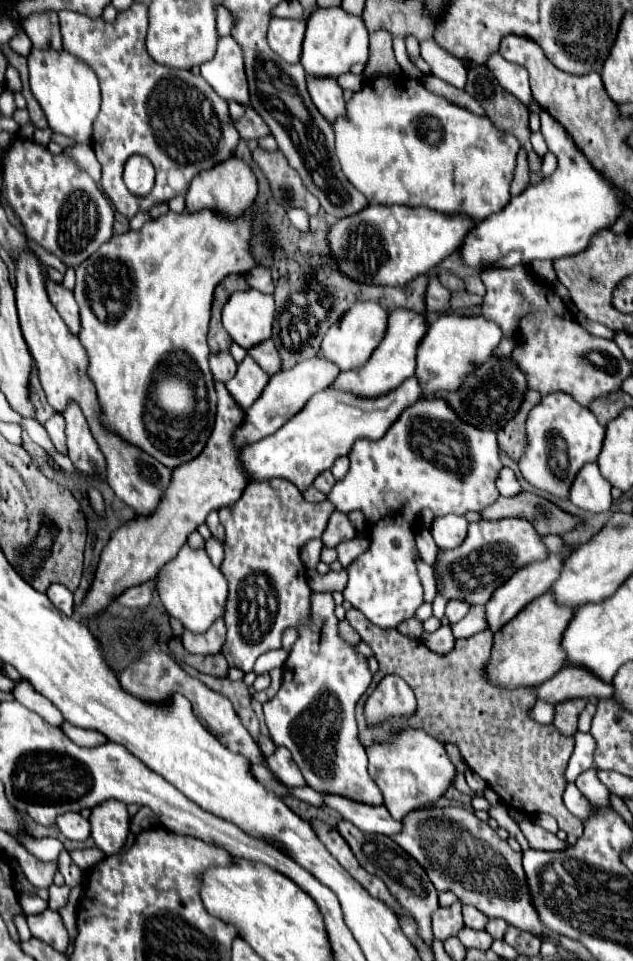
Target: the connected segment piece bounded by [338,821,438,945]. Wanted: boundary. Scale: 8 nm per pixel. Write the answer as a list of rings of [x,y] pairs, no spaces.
[[[340,821],[338,823],[338,831],[340,835],[346,839],[346,843],[350,845],[352,853],[356,855],[358,863],[370,873],[380,877],[386,887],[390,889],[390,893],[400,901],[400,905],[414,915],[418,927],[420,927],[420,937],[430,945],[432,943],[432,927],[430,927],[430,919],[432,913],[438,909],[438,891],[432,887],[426,871],[404,851],[400,849],[390,837],[384,835],[368,835],[364,831],[360,831],[358,827],[354,827],[348,821]]]

